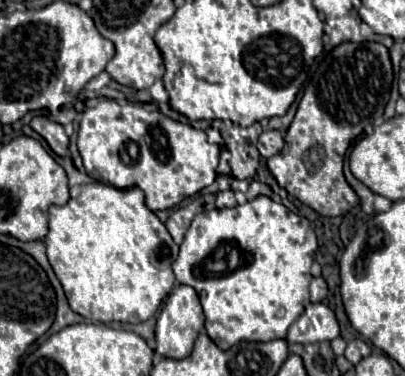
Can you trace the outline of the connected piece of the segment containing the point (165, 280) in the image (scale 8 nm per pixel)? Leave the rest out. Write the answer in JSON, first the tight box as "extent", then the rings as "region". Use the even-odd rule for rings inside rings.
{"extent":[45,182,179,324],"region":[[[91,182],[81,186],[81,194],[71,198],[63,206],[51,206],[48,210],[49,234],[45,238],[47,258],[63,284],[69,306],[91,322],[123,322],[139,324],[149,320],[175,286],[175,274],[171,270],[179,246],[173,242],[165,224],[145,206],[141,190],[125,188],[119,190],[109,184]]]}

